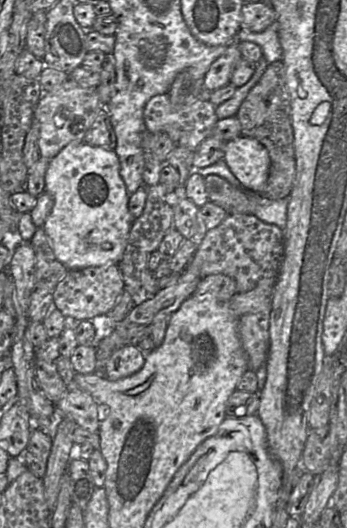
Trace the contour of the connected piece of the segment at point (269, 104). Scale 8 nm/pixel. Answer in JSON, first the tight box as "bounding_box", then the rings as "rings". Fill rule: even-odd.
{"bounding_box":[235,60,296,200],"rings":[[[282,60],[269,64],[259,81],[252,87],[235,115],[241,125],[241,136],[254,138],[268,150],[270,171],[262,192],[269,200],[280,200],[290,195],[296,174],[294,135],[291,124],[290,97],[285,83]]]}

